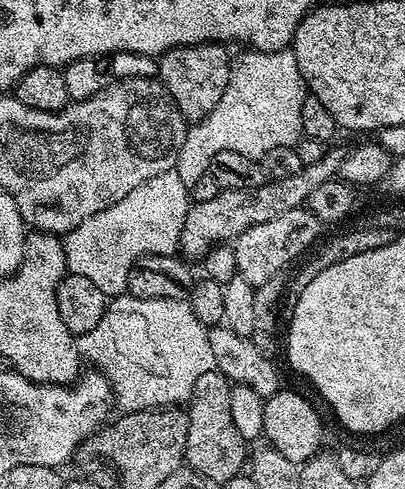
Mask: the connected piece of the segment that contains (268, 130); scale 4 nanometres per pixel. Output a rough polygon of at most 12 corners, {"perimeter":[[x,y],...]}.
{"perimeter":[[245,49],[219,105],[186,130],[186,185],[223,149],[260,161],[303,138],[291,49]]}

